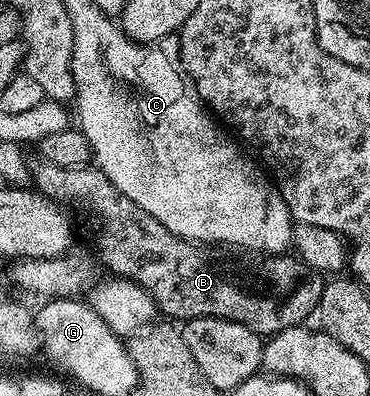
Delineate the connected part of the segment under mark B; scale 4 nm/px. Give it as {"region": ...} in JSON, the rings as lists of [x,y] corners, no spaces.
{"region":[[[35,157],[30,160],[29,166],[31,168],[30,182],[33,184],[34,190],[38,191],[40,195],[44,195],[47,199],[53,199],[58,203],[64,205],[72,205],[76,203],[79,207],[84,207],[87,211],[95,211],[95,215],[99,218],[99,259],[108,267],[108,272],[114,276],[122,277],[137,284],[138,287],[144,287],[151,299],[154,301],[156,308],[160,312],[163,311],[171,319],[179,319],[178,321],[186,321],[189,319],[196,319],[197,317],[217,317],[225,321],[237,321],[241,325],[245,325],[249,329],[253,329],[258,335],[270,337],[275,335],[278,331],[284,331],[296,325],[303,325],[308,322],[307,318],[312,318],[313,312],[319,306],[319,298],[323,292],[324,280],[320,278],[316,272],[311,268],[306,267],[304,263],[300,263],[298,258],[292,257],[290,254],[284,253],[281,255],[263,255],[256,257],[251,253],[231,253],[231,256],[226,259],[222,255],[220,248],[215,245],[204,245],[201,243],[191,243],[187,239],[177,237],[173,233],[169,233],[169,229],[165,229],[165,225],[161,225],[161,221],[157,221],[157,217],[153,217],[149,213],[145,213],[145,209],[141,209],[133,201],[129,201],[129,197],[122,195],[120,191],[114,187],[109,181],[109,177],[105,177],[105,173],[100,171],[94,165],[85,167],[62,167],[61,165],[53,165],[48,159],[42,157]]]}

